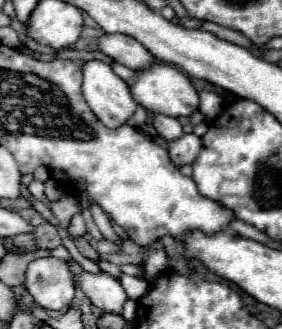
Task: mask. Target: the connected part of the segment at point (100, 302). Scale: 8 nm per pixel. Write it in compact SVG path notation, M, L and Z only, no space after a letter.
M81 271L77 275L77 285L91 299L93 305L107 313L121 313L123 303L127 301L127 293L121 287L121 283L103 271L99 273Z

